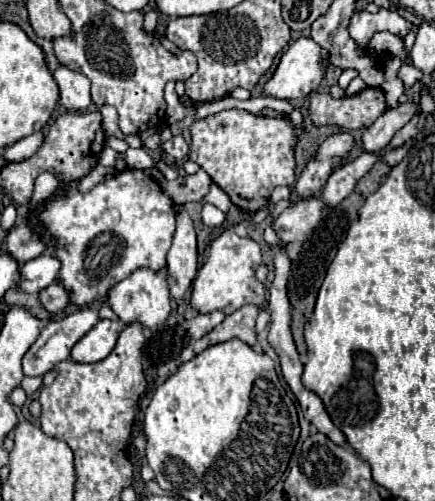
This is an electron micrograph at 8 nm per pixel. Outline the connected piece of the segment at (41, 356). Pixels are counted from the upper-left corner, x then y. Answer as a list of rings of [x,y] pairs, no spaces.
[[[86,306],[64,320],[50,322],[42,328],[36,342],[24,354],[22,366],[26,376],[44,376],[56,364],[70,358],[74,344],[98,322],[98,310]]]

